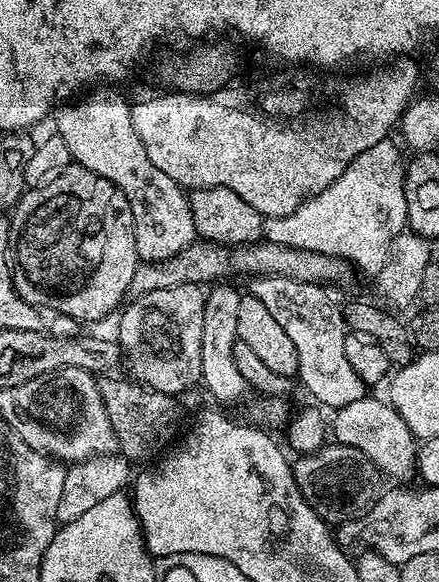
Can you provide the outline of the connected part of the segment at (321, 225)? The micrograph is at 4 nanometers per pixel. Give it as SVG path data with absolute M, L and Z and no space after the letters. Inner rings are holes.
M394 139L377 142L375 146L363 151L351 162L331 184L319 193L314 193L303 203L283 218L265 219L263 230L264 239L277 243L283 247L309 250L313 253L334 256L340 260L361 268L369 276L375 276L382 268L384 259L387 258L388 247L399 233L406 231L407 200L405 192L405 160L394 143Z

